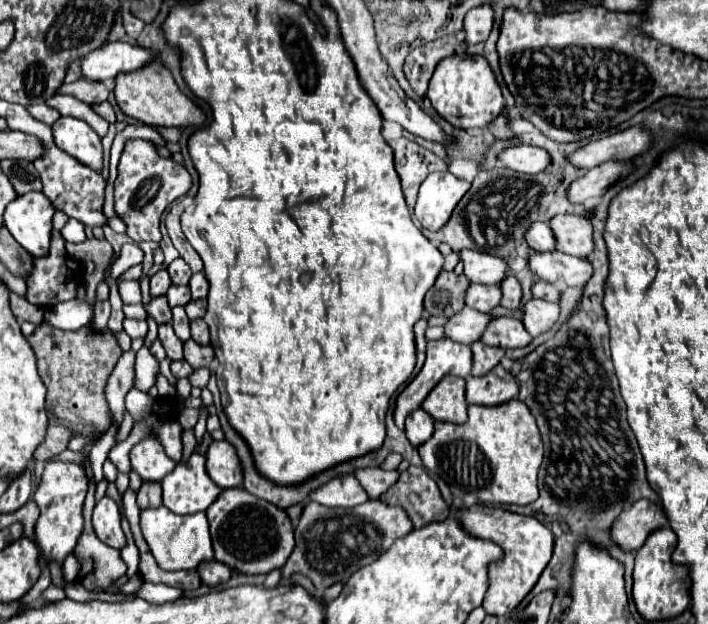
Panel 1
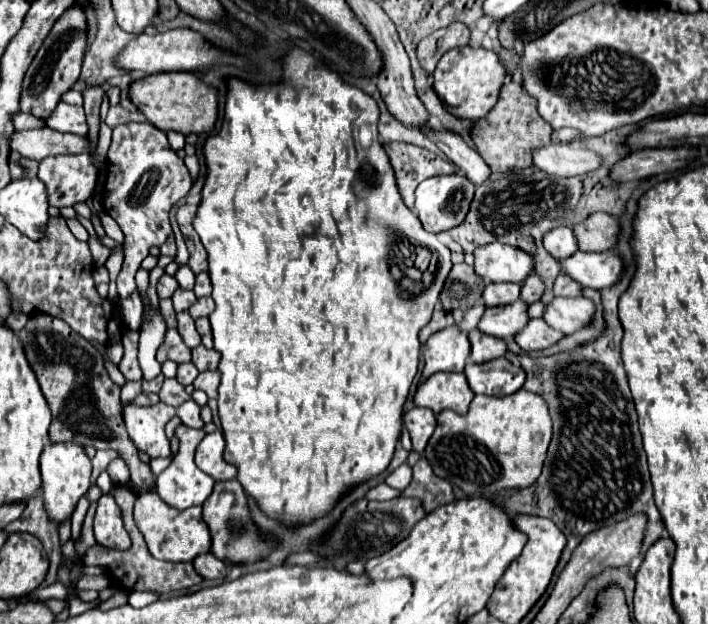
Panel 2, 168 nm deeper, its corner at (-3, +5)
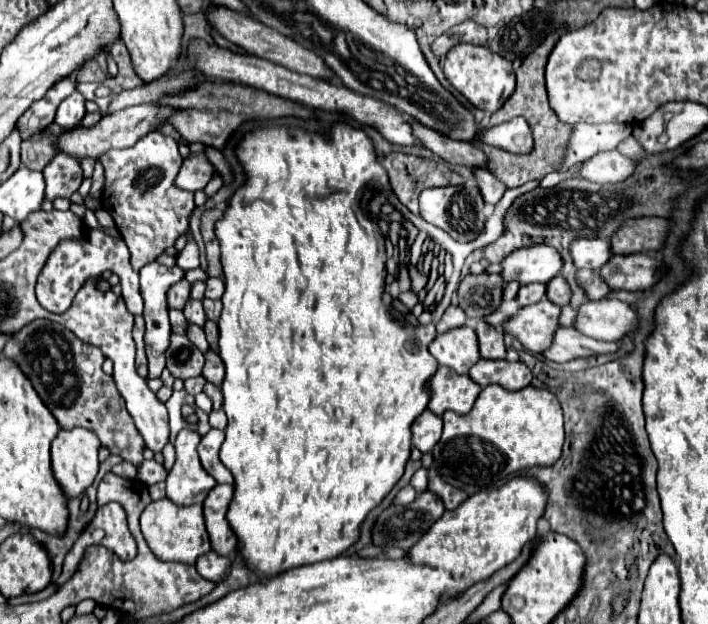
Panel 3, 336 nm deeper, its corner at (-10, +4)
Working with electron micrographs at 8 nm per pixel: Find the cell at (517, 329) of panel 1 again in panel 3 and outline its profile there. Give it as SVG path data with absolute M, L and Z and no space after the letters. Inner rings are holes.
M560 327L558 335L554 335L554 347L550 347L550 351L544 351L544 357L556 363L566 363L578 357L592 357L592 355L598 357L598 355L616 353L618 349L620 349L618 343L598 341L582 335L576 329Z

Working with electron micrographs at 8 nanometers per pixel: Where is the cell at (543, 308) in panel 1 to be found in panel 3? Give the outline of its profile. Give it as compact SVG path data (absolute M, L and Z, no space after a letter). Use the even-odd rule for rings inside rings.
M618 299L590 301L578 309L576 329L594 339L620 341L638 327L638 313Z

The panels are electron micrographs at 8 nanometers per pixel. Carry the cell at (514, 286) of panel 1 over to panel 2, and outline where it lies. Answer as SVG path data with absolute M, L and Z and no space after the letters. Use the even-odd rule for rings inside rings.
M531 272L521 284L521 300L525 300L527 304L533 304L541 298L541 294L543 294L543 282L535 272Z

